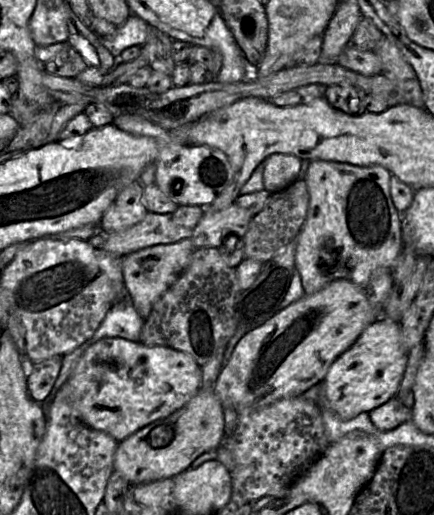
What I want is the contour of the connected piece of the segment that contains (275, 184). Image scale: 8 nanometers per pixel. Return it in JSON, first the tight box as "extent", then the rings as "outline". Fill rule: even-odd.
{"extent":[263,153,300,193],"outline":[[[274,153],[264,160],[263,185],[268,192],[275,193],[298,179],[300,158]]]}

